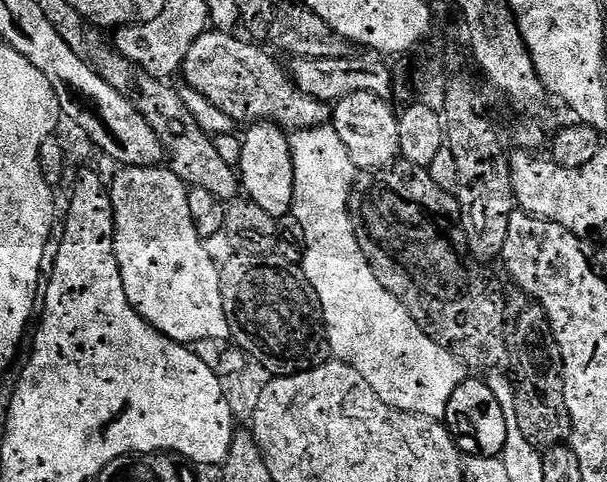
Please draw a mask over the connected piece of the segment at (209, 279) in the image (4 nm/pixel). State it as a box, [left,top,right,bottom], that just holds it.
[110,166,231,346]

